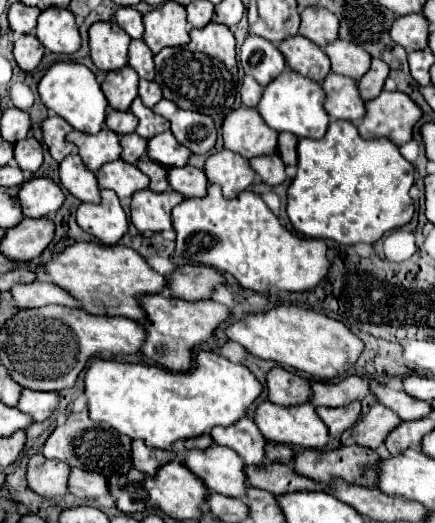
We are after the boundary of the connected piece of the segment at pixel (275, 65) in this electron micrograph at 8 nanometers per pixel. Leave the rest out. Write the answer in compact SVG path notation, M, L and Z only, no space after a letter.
M249 34L241 46L241 66L245 74L253 76L261 86L267 86L283 72L285 58L273 42Z

